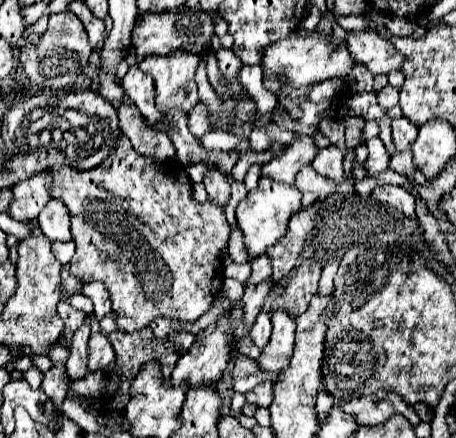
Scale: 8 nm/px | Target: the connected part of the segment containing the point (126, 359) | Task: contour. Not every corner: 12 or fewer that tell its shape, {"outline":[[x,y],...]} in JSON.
{"outline":[[150,327],[134,333],[114,331],[106,411],[122,413],[132,379],[142,365],[158,363],[162,379],[178,361],[168,339]]}

